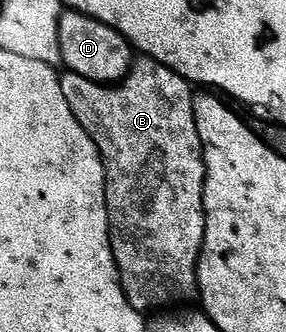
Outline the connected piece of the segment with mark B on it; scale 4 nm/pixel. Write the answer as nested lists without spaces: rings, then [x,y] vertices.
[[[150,56],[135,59],[126,76],[116,84],[97,84],[69,70],[63,71],[60,79],[64,99],[76,122],[84,126],[100,150],[106,167],[110,245],[128,302],[143,314],[167,306],[185,305],[198,296],[198,256],[202,252],[206,229],[203,204],[206,163],[196,129],[193,87],[170,67]]]

